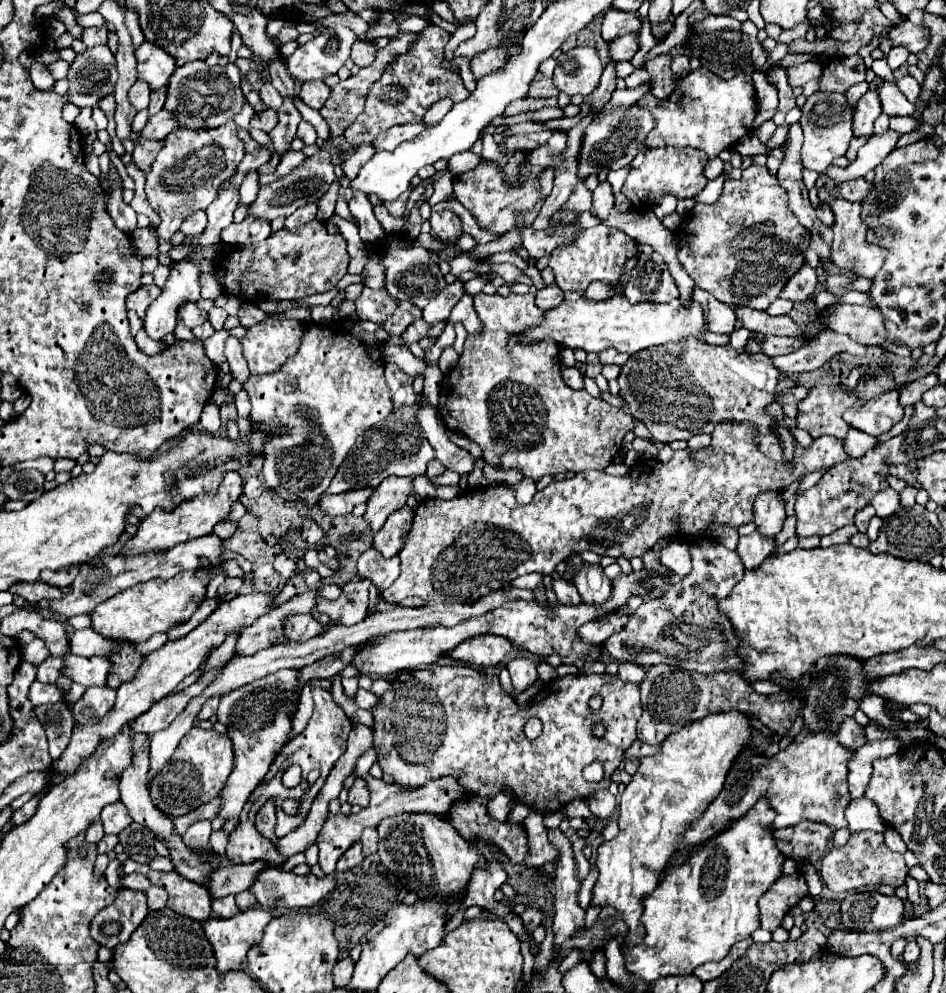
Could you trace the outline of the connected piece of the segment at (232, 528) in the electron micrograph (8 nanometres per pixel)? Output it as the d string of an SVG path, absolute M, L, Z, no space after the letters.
M224 521L216 524L213 532L216 535L218 535L220 538L226 540L234 534L234 532L236 531L236 528L237 528L237 523Z

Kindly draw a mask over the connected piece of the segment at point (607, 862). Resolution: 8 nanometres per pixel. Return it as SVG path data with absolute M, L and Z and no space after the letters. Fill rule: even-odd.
M740 711L708 715L688 723L682 731L664 739L658 755L640 761L638 771L620 795L620 833L598 847L598 881L592 889L592 905L610 905L622 913L622 919L628 925L628 933L622 937L624 947L642 943L646 933L640 921L640 899L656 889L660 873L682 841L684 831L704 815L708 803L722 791L724 777L732 767L734 757L744 747L756 747L750 741L750 731L748 715Z

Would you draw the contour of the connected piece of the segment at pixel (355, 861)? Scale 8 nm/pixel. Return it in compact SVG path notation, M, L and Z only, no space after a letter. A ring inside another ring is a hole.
M354 843L354 845L352 845L352 847L350 847L350 849L348 849L340 859L338 859L336 871L338 871L338 873L348 871L348 869L360 865L362 859L364 859L364 855L362 855L362 845L360 845L360 843Z

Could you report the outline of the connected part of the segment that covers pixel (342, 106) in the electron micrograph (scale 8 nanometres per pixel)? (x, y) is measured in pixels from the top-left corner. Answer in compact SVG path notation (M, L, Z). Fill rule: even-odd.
M398 35L398 37L390 39L390 43L388 43L384 49L378 49L376 59L374 59L372 65L362 67L356 75L350 75L348 79L344 79L344 81L340 81L336 87L332 87L332 93L330 93L330 97L328 97L328 101L326 101L326 107L320 109L320 115L322 115L322 117L326 119L326 123L330 125L330 139L338 139L338 137L344 133L344 129L362 113L362 109L364 109L364 99L366 99L366 95L368 95L372 83L380 79L384 67L386 67L390 61L394 61L394 55L400 55L400 53L406 53L406 51L408 51L410 43L412 43L416 37L418 37L418 35Z

